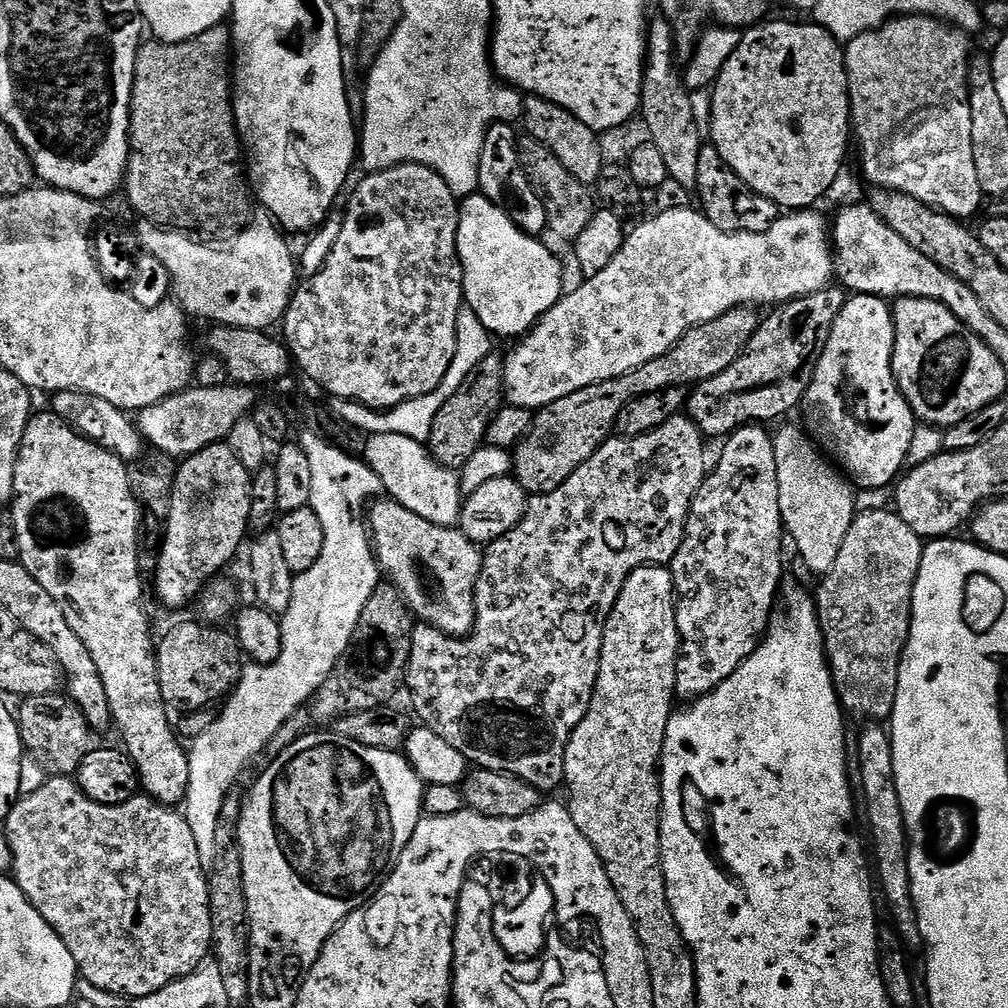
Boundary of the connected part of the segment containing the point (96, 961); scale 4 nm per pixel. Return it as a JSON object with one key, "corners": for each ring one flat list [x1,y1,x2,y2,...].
{"corners":[[53,776,45,781,41,788,34,789,29,796,21,795,8,815,6,831,12,851,10,875,22,894,26,894,34,910,38,910,38,914,42,914,46,923,56,931,58,938,66,942,66,950,70,950,70,955,74,958,79,979,118,998,128,996,127,998,137,1000,170,986,170,982,189,976,204,960,209,959,212,951,208,873,198,858,198,846,194,843,194,830,190,830,190,822,186,822,186,818,175,807,159,804,147,794,137,794,118,806,106,806,91,800,76,785,75,779]]}

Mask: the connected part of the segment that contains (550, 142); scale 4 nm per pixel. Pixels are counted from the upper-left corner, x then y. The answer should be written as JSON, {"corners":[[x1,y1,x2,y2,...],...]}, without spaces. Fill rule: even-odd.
{"corners":[[530,95,524,96,523,124,523,131,542,142,542,146,546,146,546,150,550,150,550,154,554,154,554,158,562,162,562,166,566,166,566,170,570,170,570,174,574,174,578,182,595,185,606,163,606,157,600,149,601,137,593,132,590,126,586,126,577,116,570,114,570,110,549,100,543,100,541,96]]}

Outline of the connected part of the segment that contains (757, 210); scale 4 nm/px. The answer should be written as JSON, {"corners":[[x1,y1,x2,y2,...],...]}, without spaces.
{"corners":[[711,146,701,147,698,154,698,178,694,189,695,195,700,195,699,207,702,209,704,217,718,230,723,232,749,232,750,234,762,234,774,226,778,219,778,209,774,202,759,196,718,154,718,150]]}

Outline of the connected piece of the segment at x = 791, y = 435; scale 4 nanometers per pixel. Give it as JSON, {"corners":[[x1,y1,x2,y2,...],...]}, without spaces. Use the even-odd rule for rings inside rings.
{"corners":[[788,424,778,429,772,436,772,445,774,466,778,470,778,502,787,539,790,544,792,539,801,562,810,571,826,573,830,566,834,566,834,558,838,558,842,541,858,515,857,493,853,485,825,459,803,427,795,428]]}

